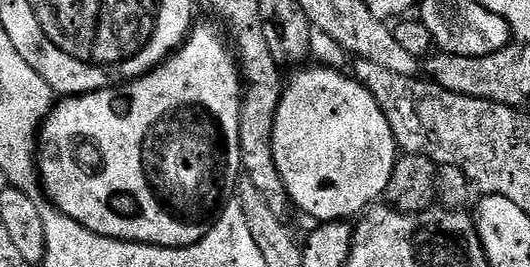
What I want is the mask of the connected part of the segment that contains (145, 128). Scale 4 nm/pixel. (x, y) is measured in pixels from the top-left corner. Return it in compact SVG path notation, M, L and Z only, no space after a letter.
M196 23L182 48L171 53L152 72L146 72L136 80L116 84L113 88L102 88L99 92L85 92L81 96L60 99L43 121L37 133L37 163L41 187L46 199L59 212L64 212L81 226L93 230L93 234L108 236L114 240L128 240L131 244L152 244L158 248L188 248L201 242L199 228L183 228L175 220L167 220L159 212L159 204L151 200L146 181L147 170L143 167L143 143L154 129L157 118L165 106L175 108L186 100L200 100L213 108L227 128L227 140L231 140L231 164L243 160L239 149L239 115L241 114L241 73L237 57L230 47L223 45L219 32L211 24Z

